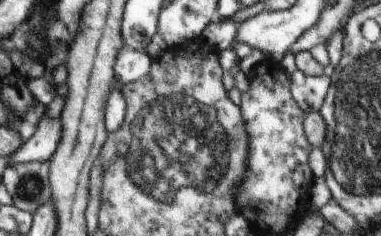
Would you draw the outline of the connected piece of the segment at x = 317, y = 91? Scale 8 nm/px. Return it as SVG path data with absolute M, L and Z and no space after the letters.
M294 71L291 75L291 96L302 112L315 113L321 108L329 88L329 77L320 75L311 77Z

